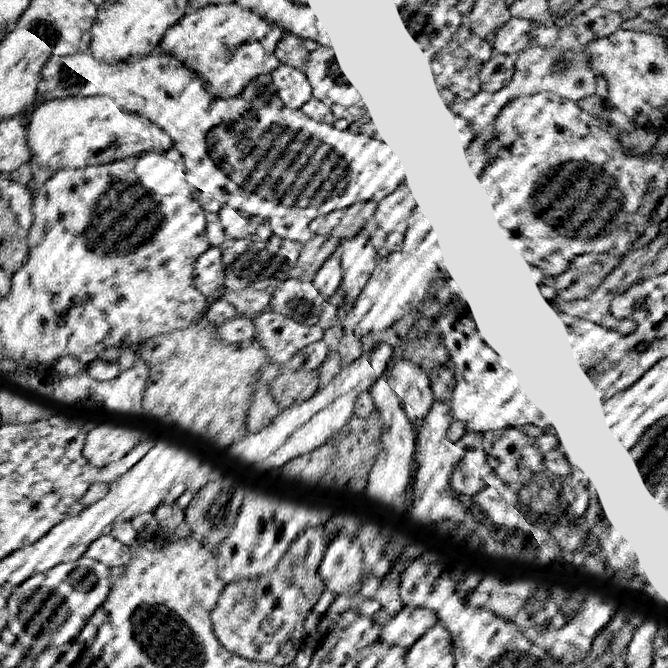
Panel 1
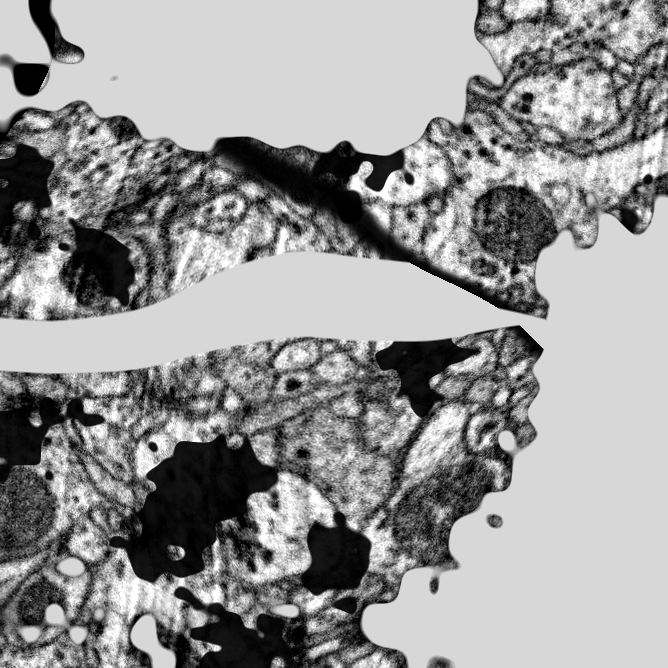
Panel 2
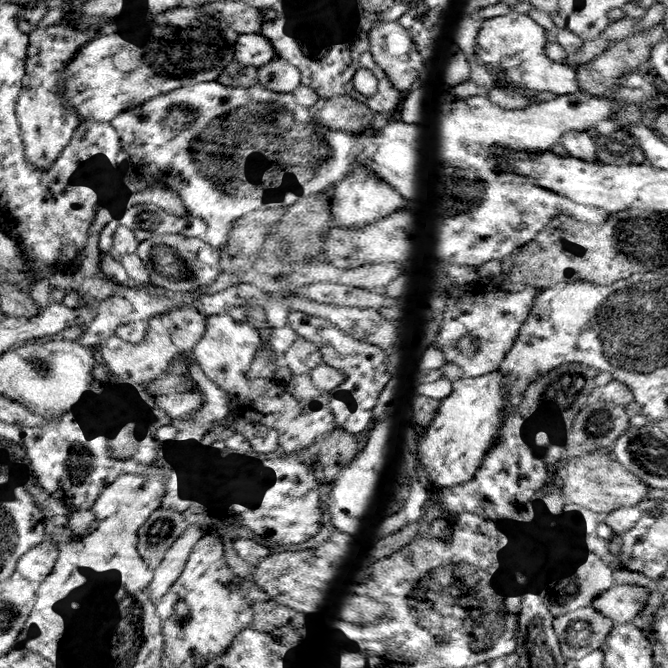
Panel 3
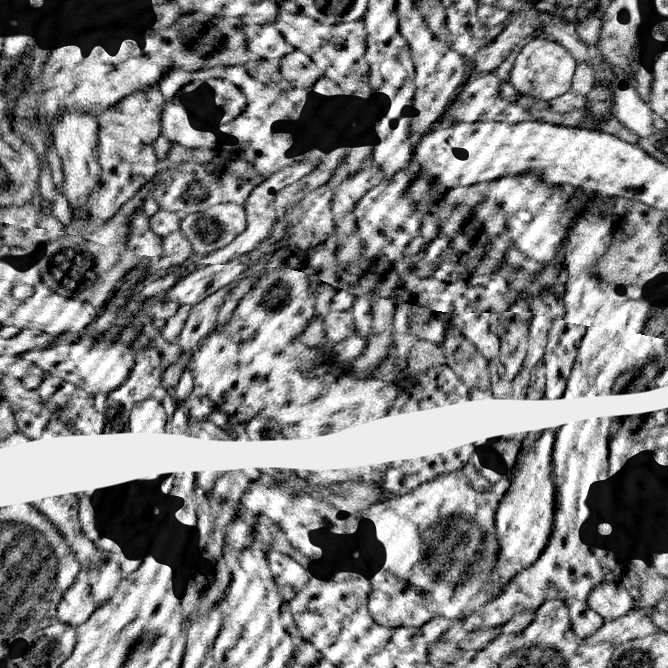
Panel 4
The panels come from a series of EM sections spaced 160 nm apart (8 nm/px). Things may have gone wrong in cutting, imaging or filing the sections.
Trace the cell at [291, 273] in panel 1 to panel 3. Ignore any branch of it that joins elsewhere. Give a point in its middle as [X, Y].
[144, 221]

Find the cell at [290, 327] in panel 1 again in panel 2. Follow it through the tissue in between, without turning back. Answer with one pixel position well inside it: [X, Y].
[297, 242]

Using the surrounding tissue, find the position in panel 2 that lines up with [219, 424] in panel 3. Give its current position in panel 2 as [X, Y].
[218, 418]

